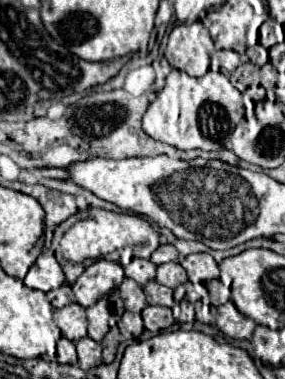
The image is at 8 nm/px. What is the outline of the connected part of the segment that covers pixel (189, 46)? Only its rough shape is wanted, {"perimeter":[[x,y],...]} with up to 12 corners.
{"perimeter":[[196,21],[176,25],[164,57],[174,69],[202,77],[214,43]]}

